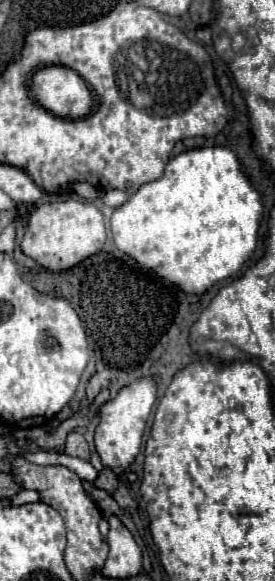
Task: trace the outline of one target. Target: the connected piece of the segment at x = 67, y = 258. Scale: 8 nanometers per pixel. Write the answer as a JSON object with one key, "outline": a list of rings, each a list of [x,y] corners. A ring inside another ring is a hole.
{"outline":[[[58,200],[40,204],[28,222],[26,236],[22,240],[22,252],[34,258],[42,268],[48,270],[66,270],[84,258],[102,250],[106,242],[104,216],[94,202],[84,200]]]}

